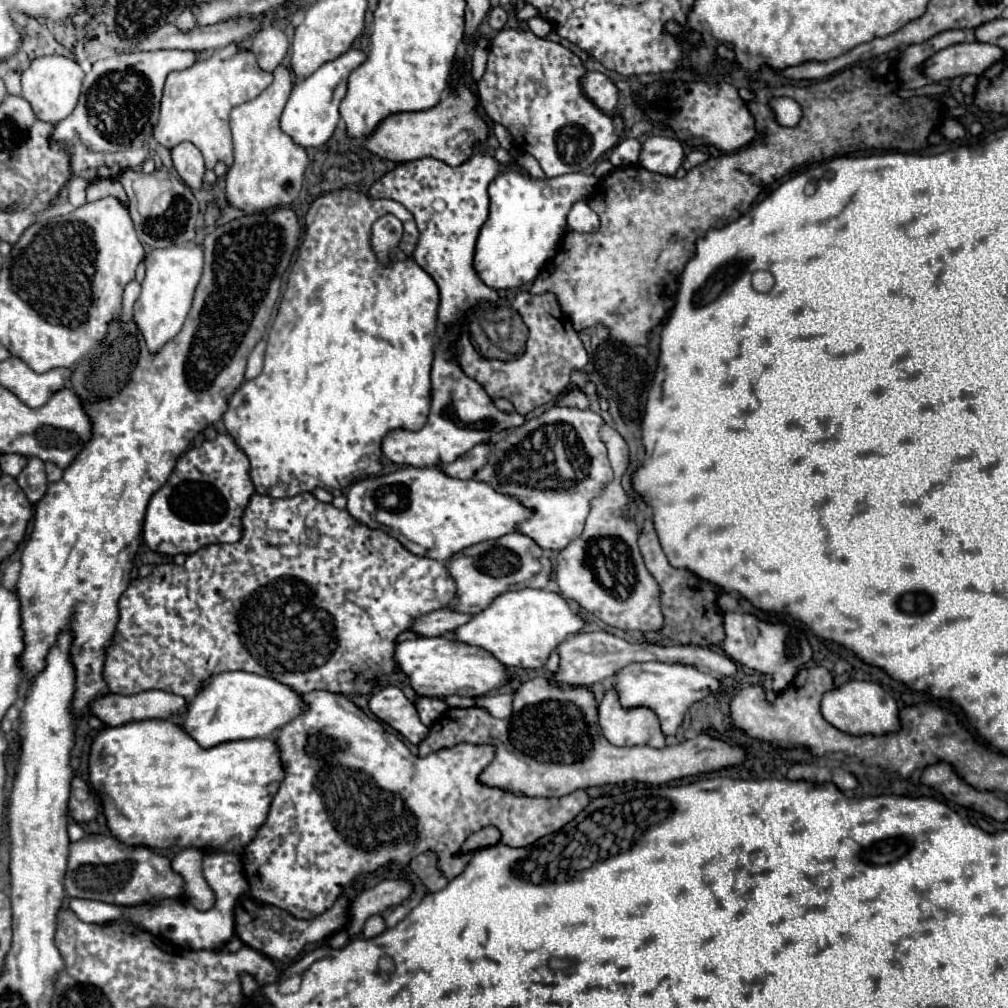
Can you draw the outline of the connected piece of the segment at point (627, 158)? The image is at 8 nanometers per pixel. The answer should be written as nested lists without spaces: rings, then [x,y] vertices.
[[[624,139],[614,147],[614,151],[610,155],[610,163],[614,167],[636,165],[638,157],[640,157],[640,149],[642,149],[642,145],[636,139]]]

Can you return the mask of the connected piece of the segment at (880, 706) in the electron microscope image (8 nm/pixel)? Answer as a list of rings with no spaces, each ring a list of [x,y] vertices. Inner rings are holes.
[[[848,681],[842,687],[828,691],[822,699],[824,719],[846,735],[886,735],[898,731],[898,705],[876,683]]]

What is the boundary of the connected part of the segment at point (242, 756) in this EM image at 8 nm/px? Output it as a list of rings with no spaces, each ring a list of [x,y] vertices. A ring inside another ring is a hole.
[[[152,719],[152,721],[132,721],[120,727],[104,727],[98,731],[98,735],[92,741],[90,757],[88,757],[88,769],[90,769],[90,783],[94,785],[96,793],[102,799],[102,811],[106,815],[106,823],[110,833],[120,839],[126,845],[146,845],[152,849],[170,849],[170,847],[198,847],[202,851],[230,851],[230,853],[242,853],[244,847],[254,839],[258,827],[266,821],[268,809],[272,803],[274,793],[278,791],[280,781],[284,779],[282,763],[280,763],[280,751],[274,739],[248,739],[248,741],[228,741],[220,743],[212,749],[202,749],[190,735],[186,735],[176,723],[170,719]]]

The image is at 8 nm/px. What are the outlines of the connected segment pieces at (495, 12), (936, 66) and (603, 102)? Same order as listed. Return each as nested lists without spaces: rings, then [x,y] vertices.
[[[502,7],[490,9],[490,13],[488,13],[488,23],[490,23],[490,27],[496,29],[496,31],[502,29],[504,23],[506,23],[506,11],[504,11]]]
[[[958,43],[946,47],[922,63],[922,73],[932,79],[952,79],[958,75],[982,75],[990,65],[1000,61],[1004,51],[988,43]]]
[[[590,71],[582,77],[584,93],[606,113],[612,113],[618,103],[618,87],[598,71]]]

